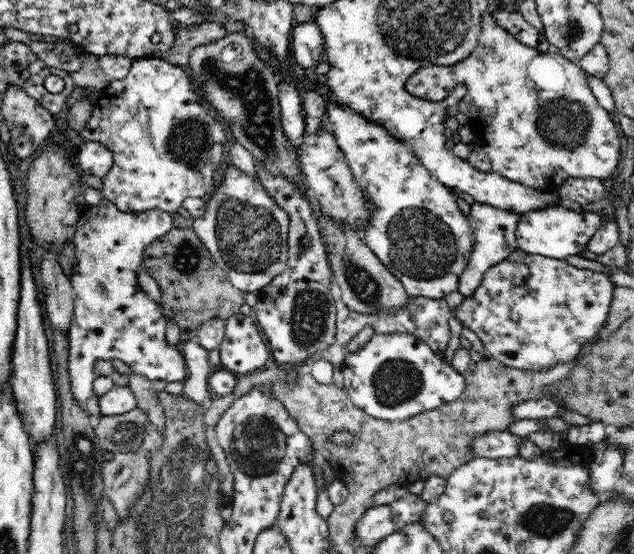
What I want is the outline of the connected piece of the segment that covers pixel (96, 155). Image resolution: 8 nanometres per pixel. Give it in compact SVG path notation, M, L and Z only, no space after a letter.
M86 141L79 146L76 167L81 174L93 174L102 178L113 165L112 152L104 144Z

